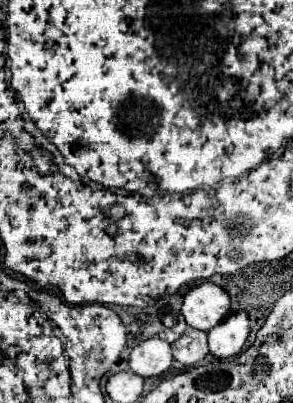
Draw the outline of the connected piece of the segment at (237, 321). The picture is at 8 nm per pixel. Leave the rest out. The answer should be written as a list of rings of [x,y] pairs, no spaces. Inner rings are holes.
[[[244,311],[228,315],[222,323],[208,331],[208,345],[210,353],[218,359],[232,359],[236,357],[250,333],[250,321]]]

